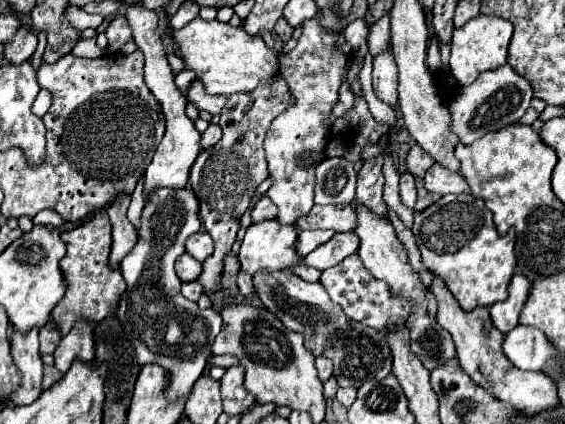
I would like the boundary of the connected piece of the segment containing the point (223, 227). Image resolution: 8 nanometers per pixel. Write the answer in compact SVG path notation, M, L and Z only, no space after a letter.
M276 76L272 82L262 82L256 86L256 90L248 94L232 94L228 96L228 102L224 110L220 112L220 128L222 128L222 140L214 144L208 150L202 150L192 164L188 186L196 194L200 202L200 218L206 226L208 234L214 240L214 252L202 262L202 274L200 282L206 296L212 296L218 292L220 286L220 266L224 266L224 254L232 248L236 240L236 232L240 228L240 216L248 210L248 202L254 194L254 190L268 178L266 160L264 160L264 134L270 126L270 122L284 112L292 104L290 90L282 76Z

